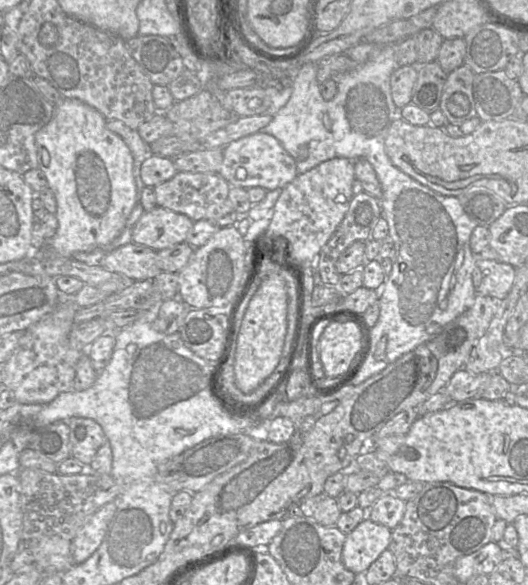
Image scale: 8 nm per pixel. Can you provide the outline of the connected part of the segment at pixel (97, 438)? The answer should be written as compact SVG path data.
M70 418L64 422L70 429L71 457L90 465L99 448L108 442L102 427L90 418Z

